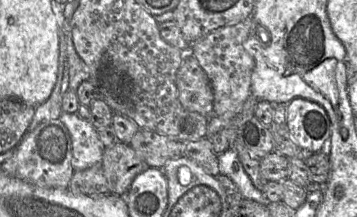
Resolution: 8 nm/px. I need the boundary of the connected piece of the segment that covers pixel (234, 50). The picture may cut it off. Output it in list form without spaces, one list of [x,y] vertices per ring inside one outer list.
[[[252,16],[233,24],[218,28],[200,40],[190,44],[190,51],[206,73],[213,90],[214,115],[232,118],[238,113],[251,92],[251,76],[255,66],[253,58],[244,48],[244,42],[257,33],[257,24]]]

